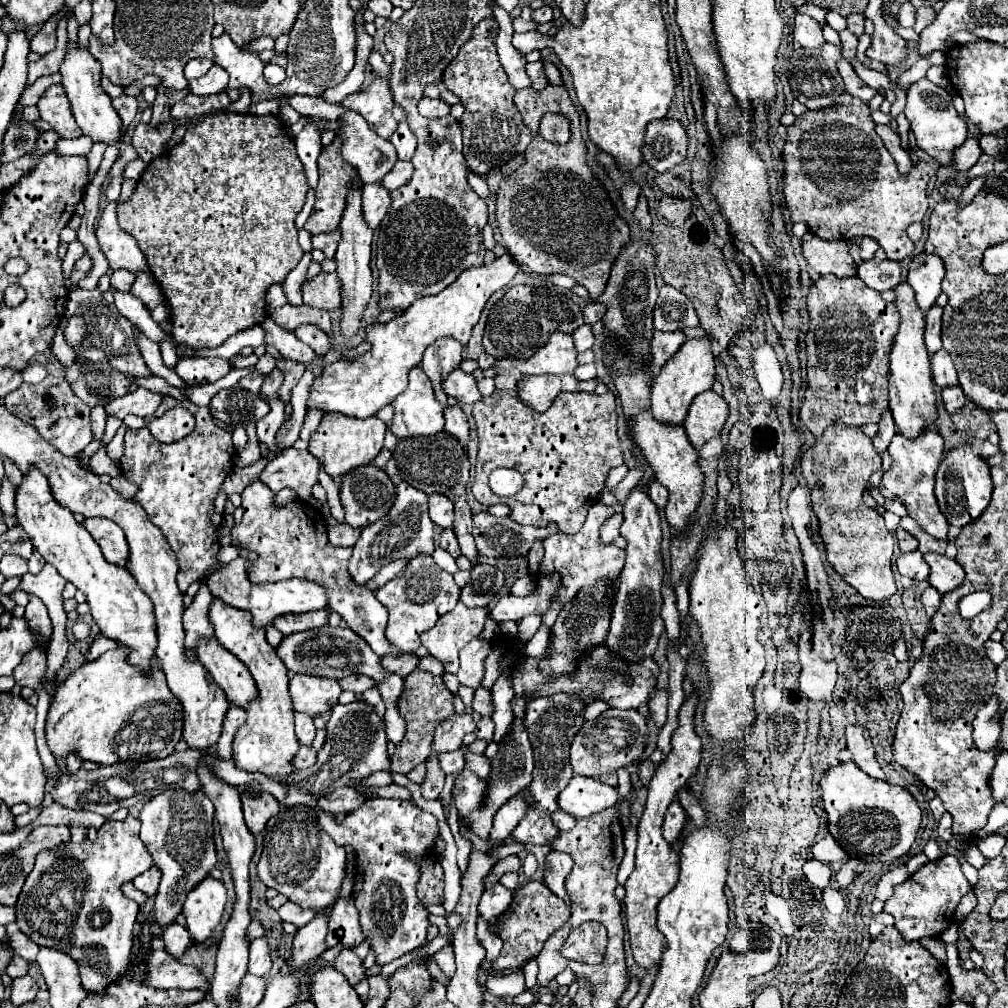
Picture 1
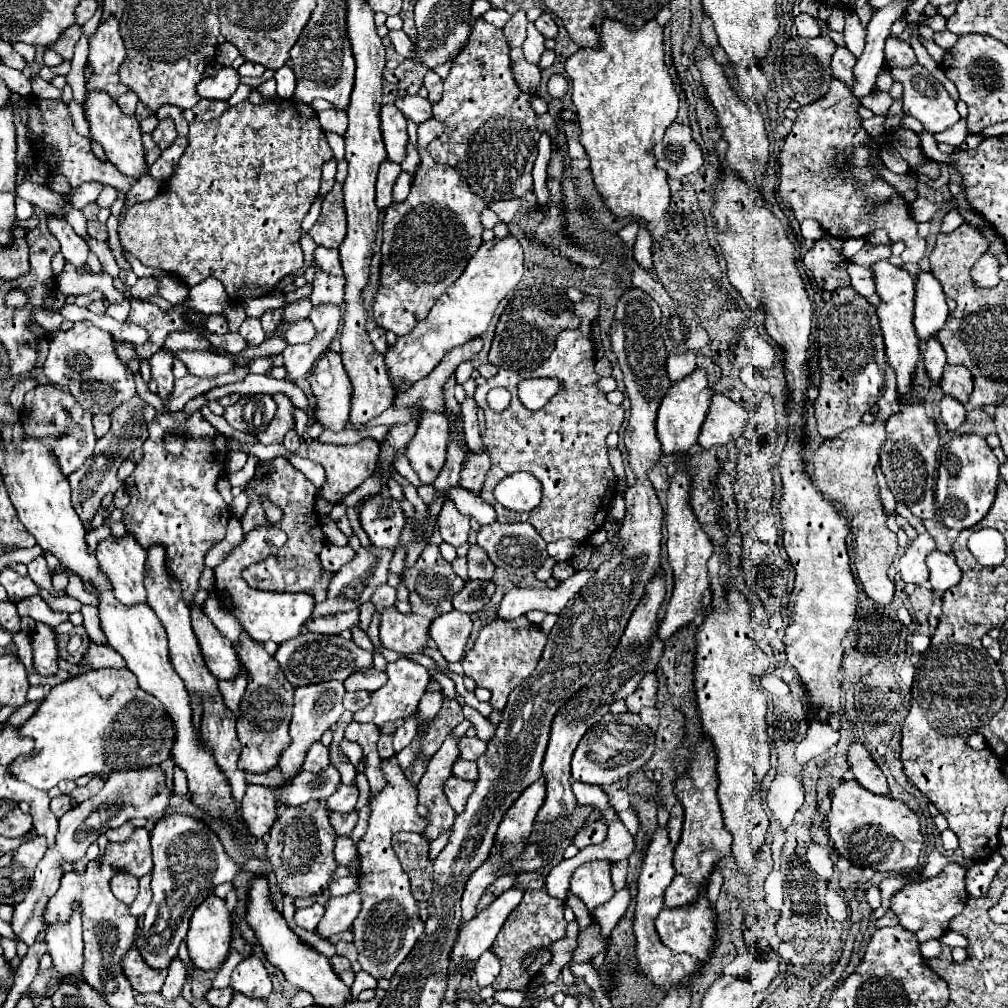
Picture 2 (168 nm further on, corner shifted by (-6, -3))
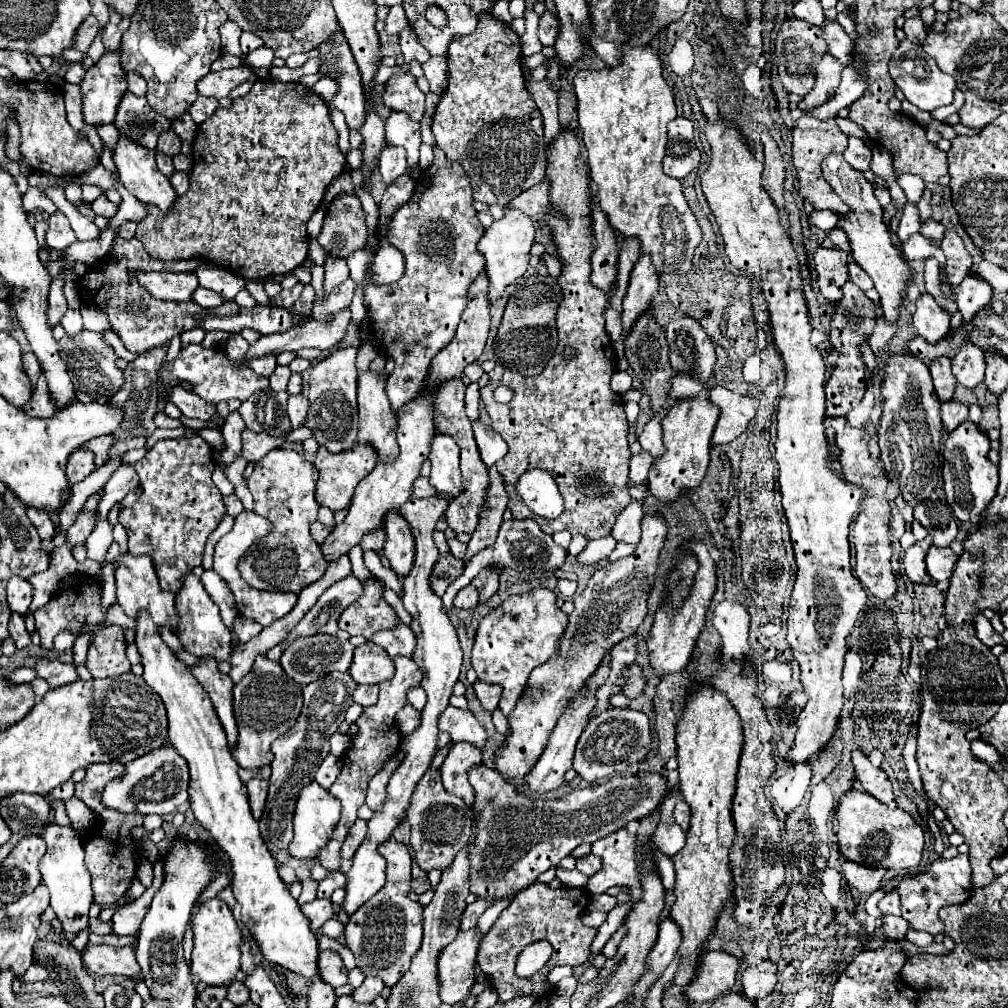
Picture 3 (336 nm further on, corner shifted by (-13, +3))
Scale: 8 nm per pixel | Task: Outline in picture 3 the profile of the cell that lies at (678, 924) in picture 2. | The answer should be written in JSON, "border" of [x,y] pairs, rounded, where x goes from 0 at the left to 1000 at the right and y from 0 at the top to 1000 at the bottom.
{"border":[[[665,910],[659,912],[655,916],[655,926],[653,926],[653,934],[643,949],[643,963],[641,967],[637,969],[637,973],[633,975],[633,981],[629,981],[629,999],[631,995],[635,997],[637,993],[637,987],[645,981],[645,977],[657,967],[657,963],[663,959],[663,955],[671,949],[673,945],[673,939],[677,936],[677,930],[675,930],[675,920],[673,916],[669,916]]]}

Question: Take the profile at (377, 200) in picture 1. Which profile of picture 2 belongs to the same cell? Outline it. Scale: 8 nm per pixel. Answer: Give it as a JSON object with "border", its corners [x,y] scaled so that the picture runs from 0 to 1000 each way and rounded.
{"border":[[[380,160],[374,174],[374,205],[384,207],[388,203],[388,188],[398,172],[398,164]]]}

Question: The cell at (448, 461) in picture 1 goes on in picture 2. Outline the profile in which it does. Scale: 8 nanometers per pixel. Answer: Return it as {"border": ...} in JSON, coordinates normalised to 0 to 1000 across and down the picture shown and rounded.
{"border":[[[467,541],[465,545],[465,576],[485,576],[489,574],[489,559],[483,555],[483,551],[477,547],[477,543]]]}

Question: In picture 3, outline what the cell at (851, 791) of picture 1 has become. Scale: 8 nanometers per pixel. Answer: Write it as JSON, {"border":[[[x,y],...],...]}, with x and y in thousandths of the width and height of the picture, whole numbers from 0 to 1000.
{"border":[[[843,783],[835,789],[831,803],[831,838],[839,852],[859,858],[859,860],[879,860],[879,862],[907,862],[915,854],[917,824],[907,814],[907,811],[893,803],[881,801],[869,795],[859,785]]]}

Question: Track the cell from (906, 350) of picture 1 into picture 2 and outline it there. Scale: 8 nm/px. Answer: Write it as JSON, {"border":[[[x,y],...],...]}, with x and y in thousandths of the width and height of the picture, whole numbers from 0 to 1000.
{"border":[[[874,257],[864,263],[864,269],[868,273],[868,289],[874,297],[870,303],[870,313],[872,313],[872,322],[876,328],[876,338],[878,338],[878,354],[886,362],[890,370],[890,388],[894,392],[900,392],[904,388],[904,374],[908,360],[912,356],[912,336],[906,328],[906,297],[908,297],[908,281],[902,269],[896,265],[884,263],[880,257]]]}

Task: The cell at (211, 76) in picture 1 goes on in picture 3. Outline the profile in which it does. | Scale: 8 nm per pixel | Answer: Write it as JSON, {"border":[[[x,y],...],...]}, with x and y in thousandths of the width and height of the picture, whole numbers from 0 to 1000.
{"border":[[[234,66],[234,68],[220,68],[216,72],[206,72],[196,80],[196,92],[202,96],[240,96],[248,90],[248,86],[254,82],[254,74],[246,66]]]}

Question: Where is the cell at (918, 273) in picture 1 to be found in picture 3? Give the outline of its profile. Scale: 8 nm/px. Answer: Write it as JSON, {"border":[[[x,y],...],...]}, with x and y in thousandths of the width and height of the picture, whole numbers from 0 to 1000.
{"border":[[[915,291],[909,299],[907,324],[921,340],[931,340],[935,332],[942,326],[942,311],[929,301],[923,291]]]}

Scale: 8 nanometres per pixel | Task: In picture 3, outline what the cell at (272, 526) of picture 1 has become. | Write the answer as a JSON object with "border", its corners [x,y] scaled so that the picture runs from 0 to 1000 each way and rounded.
{"border":[[[270,445],[254,461],[246,475],[246,485],[252,493],[252,509],[270,517],[272,527],[260,539],[248,543],[246,553],[240,553],[236,564],[242,576],[262,586],[292,586],[298,588],[304,580],[313,578],[325,557],[317,541],[308,531],[308,521],[313,517],[315,499],[312,493],[315,465],[292,445]]]}

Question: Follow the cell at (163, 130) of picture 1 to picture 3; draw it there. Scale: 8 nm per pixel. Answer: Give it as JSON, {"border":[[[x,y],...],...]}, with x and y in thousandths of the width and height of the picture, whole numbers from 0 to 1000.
{"border":[[[155,150],[155,162],[157,162],[157,168],[167,176],[173,172],[173,164],[171,164],[171,156],[163,154],[161,150]]]}

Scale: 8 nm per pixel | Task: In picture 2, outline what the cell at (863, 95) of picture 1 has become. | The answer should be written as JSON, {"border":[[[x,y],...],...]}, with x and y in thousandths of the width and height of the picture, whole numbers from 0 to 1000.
{"border":[[[830,47],[826,53],[826,59],[824,59],[826,74],[836,82],[846,84],[846,80],[848,80],[846,78],[846,64],[848,64],[846,53],[840,47]]]}

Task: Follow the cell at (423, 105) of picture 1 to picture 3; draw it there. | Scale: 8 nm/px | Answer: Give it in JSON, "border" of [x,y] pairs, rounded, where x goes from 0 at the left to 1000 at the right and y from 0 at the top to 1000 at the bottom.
{"border":[[[395,72],[385,78],[381,102],[391,110],[403,110],[411,120],[417,120],[421,114],[421,92],[407,72]]]}

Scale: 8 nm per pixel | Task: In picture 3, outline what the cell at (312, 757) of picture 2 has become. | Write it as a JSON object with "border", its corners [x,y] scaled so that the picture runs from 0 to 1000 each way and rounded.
{"border":[[[327,747],[327,749],[319,755],[319,759],[315,761],[315,765],[313,765],[313,777],[317,777],[321,783],[325,783],[325,781],[331,777],[331,773],[335,771],[337,763],[339,763],[339,753],[337,753],[337,751],[331,751],[331,749]]]}

